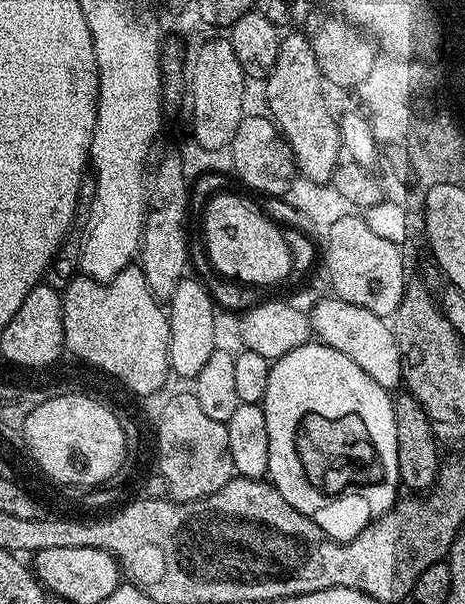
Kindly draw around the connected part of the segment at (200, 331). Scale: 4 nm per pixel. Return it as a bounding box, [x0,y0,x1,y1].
[167,276,218,380]

